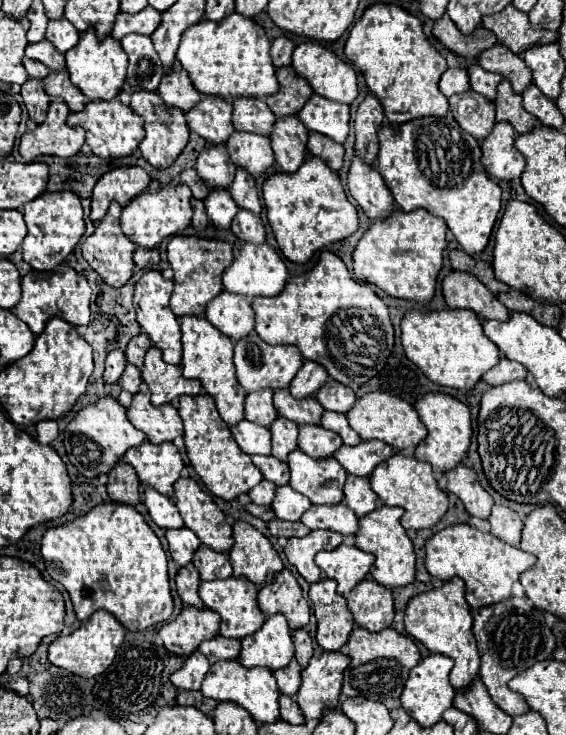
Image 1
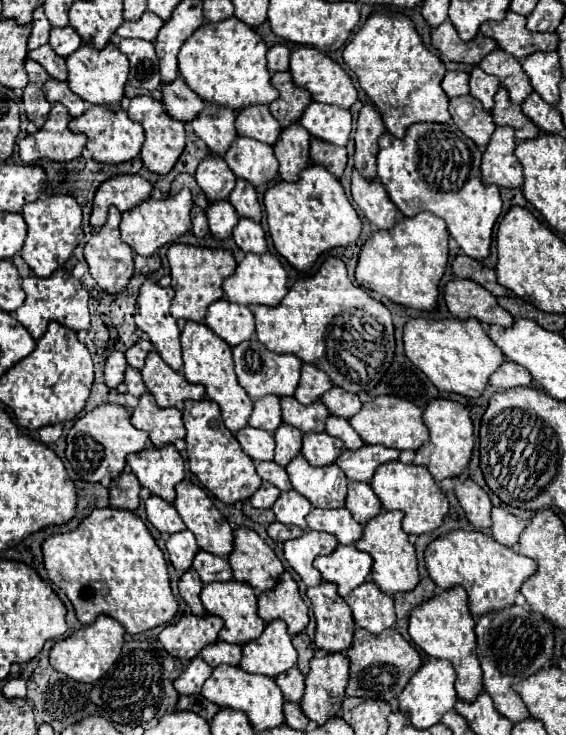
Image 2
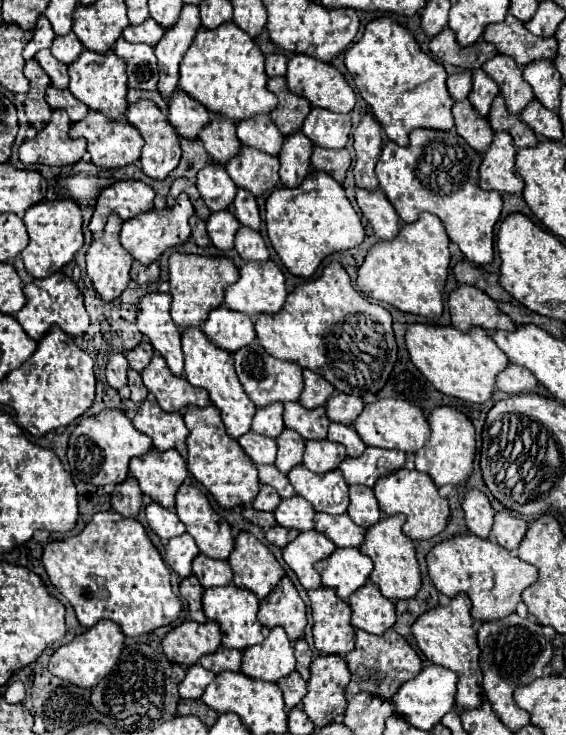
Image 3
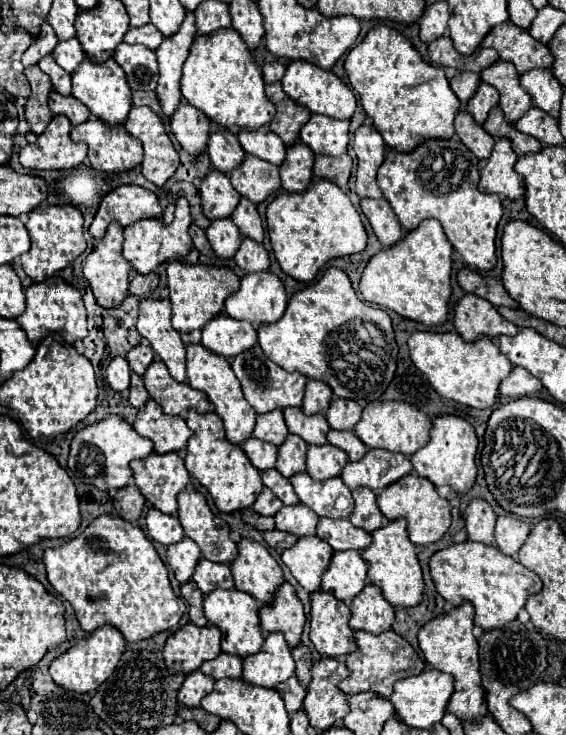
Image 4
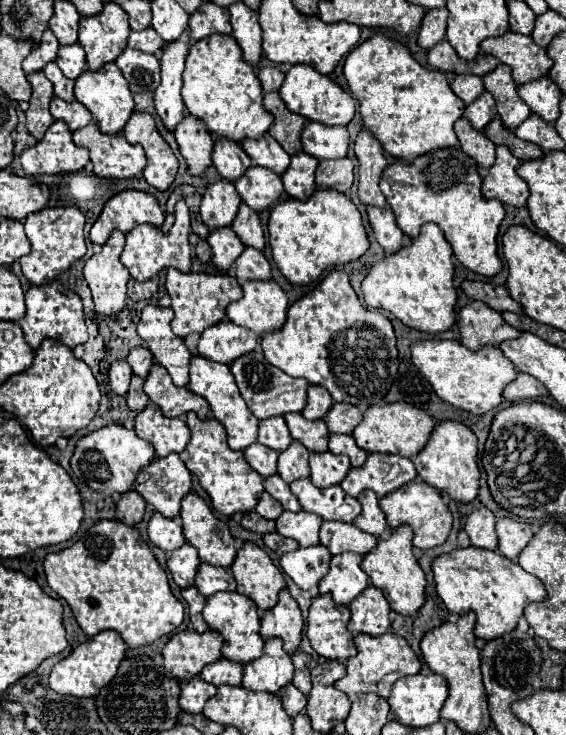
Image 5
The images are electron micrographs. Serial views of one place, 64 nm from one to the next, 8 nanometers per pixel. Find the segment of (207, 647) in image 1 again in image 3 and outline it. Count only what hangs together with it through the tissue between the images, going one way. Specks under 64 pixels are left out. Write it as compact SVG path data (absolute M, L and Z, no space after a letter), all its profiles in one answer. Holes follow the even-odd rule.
M218 648L214 654L200 658L200 666L214 674L224 672L224 670L240 672L240 664L242 664L242 652L228 650L228 648Z

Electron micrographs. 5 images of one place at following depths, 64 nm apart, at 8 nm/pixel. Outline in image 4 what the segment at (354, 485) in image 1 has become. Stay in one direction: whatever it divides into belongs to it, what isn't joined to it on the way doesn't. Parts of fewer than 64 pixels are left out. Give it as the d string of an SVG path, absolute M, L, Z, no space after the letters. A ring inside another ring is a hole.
M356 488L352 492L354 502L356 502L356 510L350 516L350 522L366 532L374 532L378 528L384 526L384 516L376 504L376 494L368 488Z

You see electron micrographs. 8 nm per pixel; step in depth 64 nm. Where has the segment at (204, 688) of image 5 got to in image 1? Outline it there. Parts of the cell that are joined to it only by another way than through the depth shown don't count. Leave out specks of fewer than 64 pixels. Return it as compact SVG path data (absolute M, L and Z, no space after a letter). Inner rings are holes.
M194 652L184 660L184 666L172 674L172 684L178 690L200 690L200 684L210 668L210 662L202 652Z

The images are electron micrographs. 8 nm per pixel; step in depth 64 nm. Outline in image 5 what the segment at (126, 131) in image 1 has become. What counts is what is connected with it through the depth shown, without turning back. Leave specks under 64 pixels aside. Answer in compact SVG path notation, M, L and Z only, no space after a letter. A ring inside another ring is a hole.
M88 124L72 136L76 146L90 150L94 174L100 178L128 180L140 176L146 168L144 148L128 144L122 134L102 134L96 124Z

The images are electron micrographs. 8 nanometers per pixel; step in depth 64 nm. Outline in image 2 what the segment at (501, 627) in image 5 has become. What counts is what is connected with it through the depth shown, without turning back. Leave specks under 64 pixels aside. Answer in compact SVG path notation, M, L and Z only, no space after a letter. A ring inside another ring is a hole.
M454 530L434 540L426 550L426 568L430 578L442 588L450 590L462 586L470 598L470 612L482 616L484 612L498 612L514 604L516 592L536 572L536 562L504 548L492 536L478 530Z

